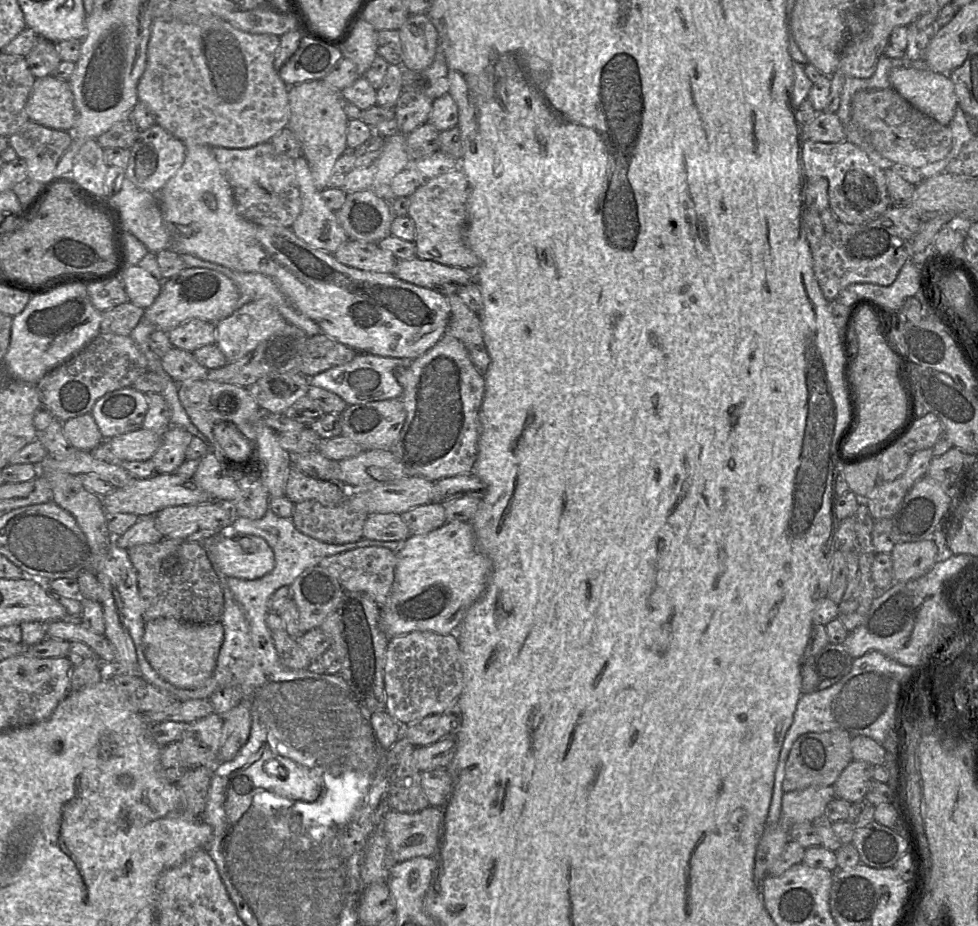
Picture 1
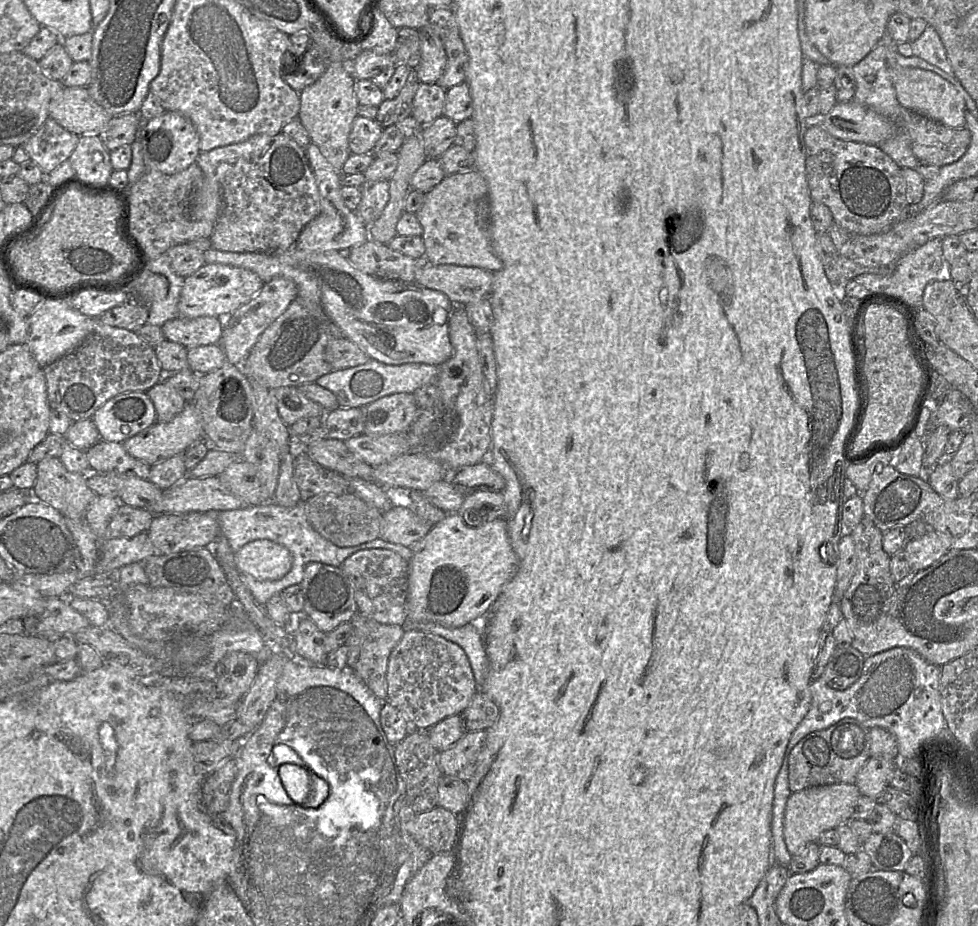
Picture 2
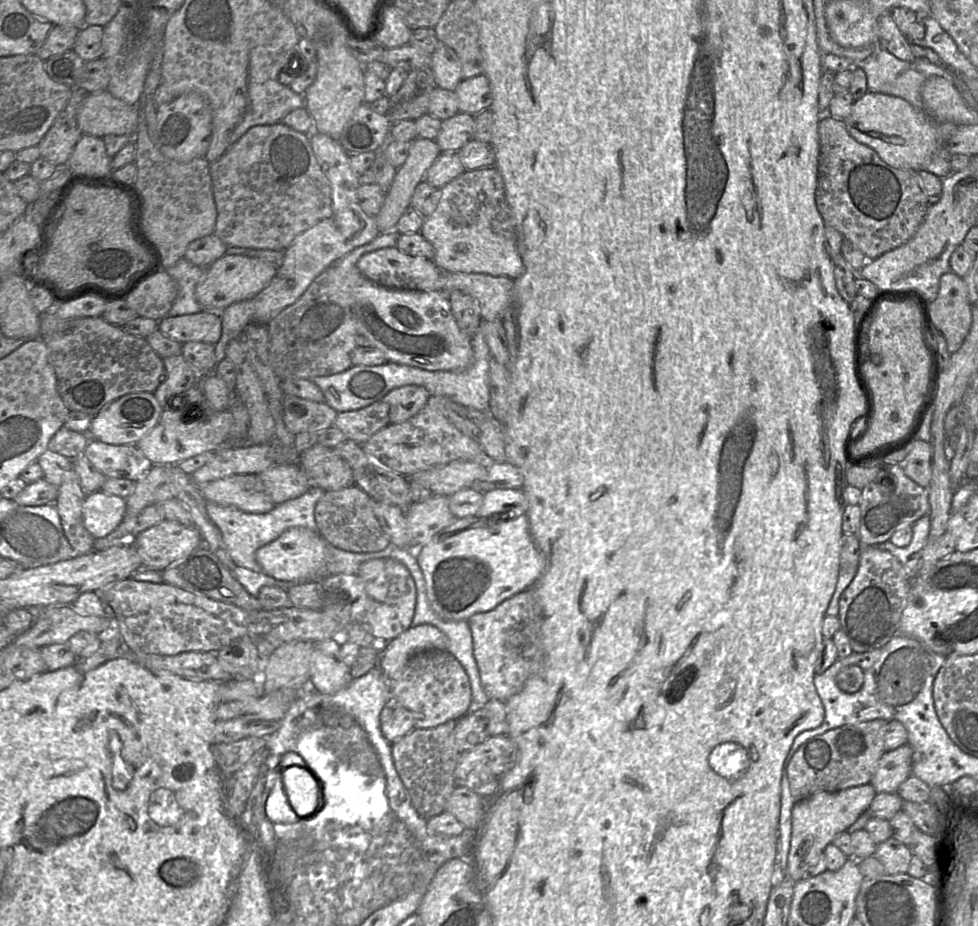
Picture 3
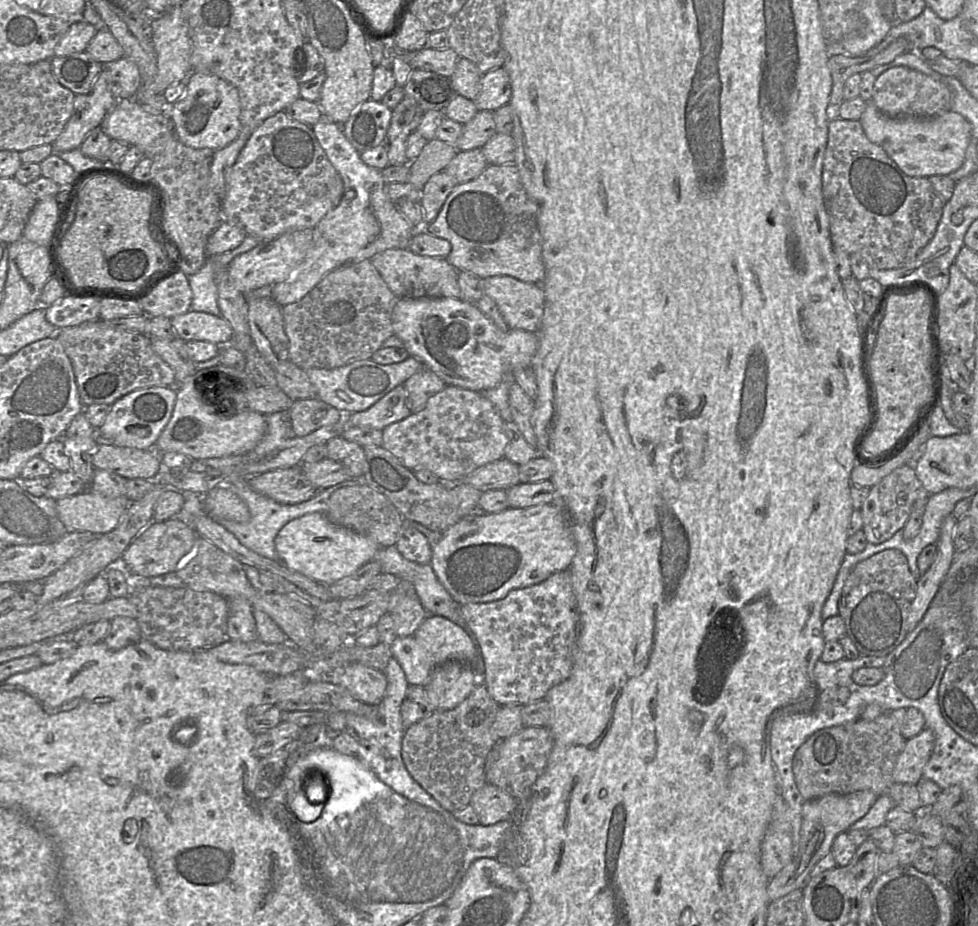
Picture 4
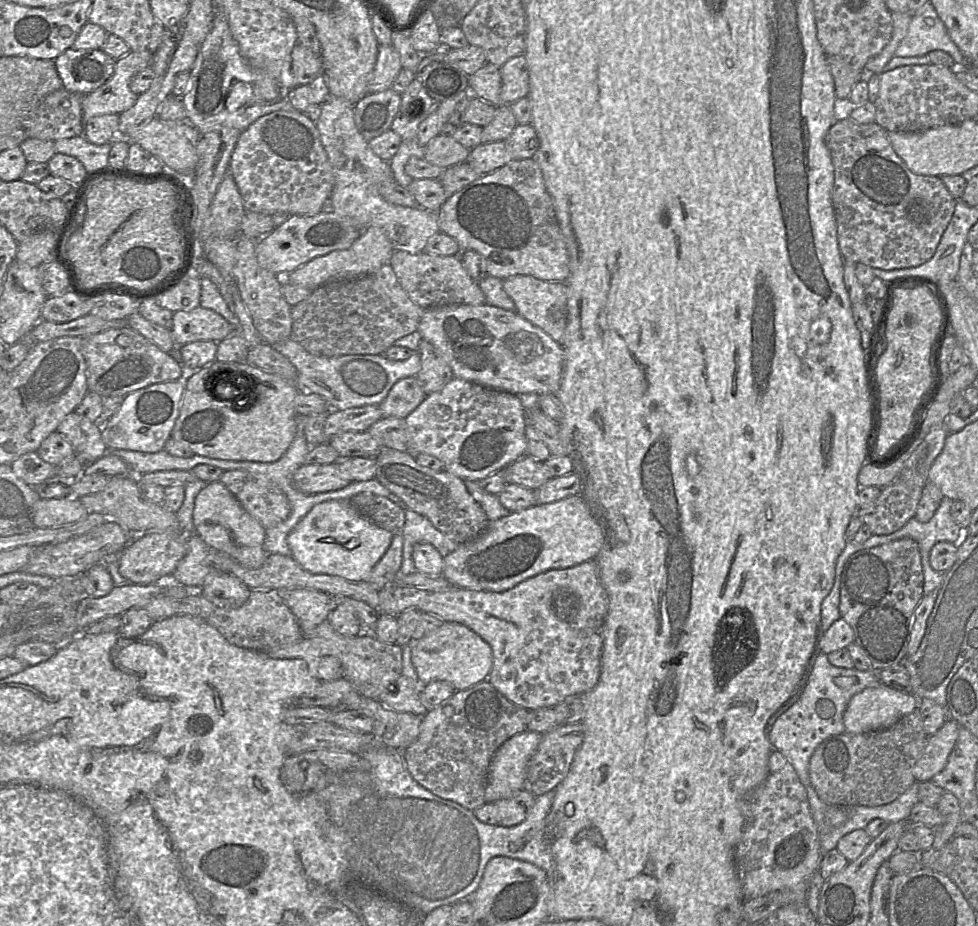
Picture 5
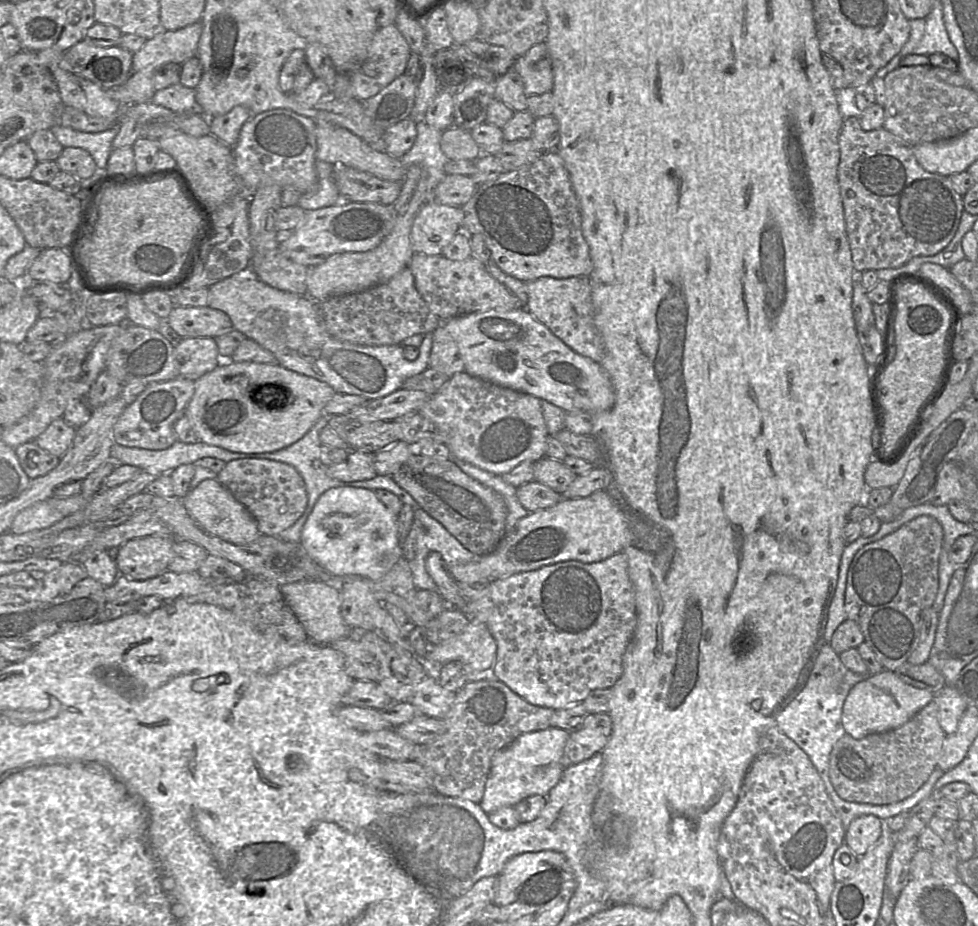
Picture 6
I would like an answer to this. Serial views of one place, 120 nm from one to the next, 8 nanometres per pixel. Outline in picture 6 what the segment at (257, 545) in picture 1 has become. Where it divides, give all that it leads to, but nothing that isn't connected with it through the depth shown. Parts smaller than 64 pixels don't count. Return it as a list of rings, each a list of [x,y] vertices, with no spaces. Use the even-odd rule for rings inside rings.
[[[340,486],[324,492],[302,528],[300,543],[309,556],[333,577],[361,577],[378,581],[403,557],[398,537],[398,515],[389,510],[373,490],[365,488]]]

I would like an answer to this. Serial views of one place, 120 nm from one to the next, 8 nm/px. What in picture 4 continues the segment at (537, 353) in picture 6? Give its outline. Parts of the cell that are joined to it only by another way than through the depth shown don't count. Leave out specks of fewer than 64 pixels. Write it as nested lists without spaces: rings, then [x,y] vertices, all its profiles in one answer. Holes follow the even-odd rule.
[[[400,298],[392,313],[394,335],[403,342],[403,348],[424,367],[433,371],[447,385],[485,391],[496,387],[505,377],[511,377],[516,368],[530,368],[538,348],[538,336],[521,329],[501,330],[476,305],[456,298]]]

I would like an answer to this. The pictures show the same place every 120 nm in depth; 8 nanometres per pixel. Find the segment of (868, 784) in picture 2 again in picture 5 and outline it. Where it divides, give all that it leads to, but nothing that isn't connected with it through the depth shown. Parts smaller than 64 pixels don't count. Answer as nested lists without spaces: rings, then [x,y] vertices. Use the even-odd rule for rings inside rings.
[[[947,720],[943,726],[929,737],[923,755],[913,769],[916,782],[930,781],[946,766],[959,734],[959,723]]]

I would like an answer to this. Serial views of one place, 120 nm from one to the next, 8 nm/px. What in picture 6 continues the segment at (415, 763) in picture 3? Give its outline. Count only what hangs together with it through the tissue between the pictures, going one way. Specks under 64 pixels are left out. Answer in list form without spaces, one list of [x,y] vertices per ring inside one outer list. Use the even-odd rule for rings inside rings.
[[[499,680],[469,681],[456,692],[451,708],[443,718],[445,732],[432,742],[416,745],[413,761],[430,773],[436,793],[479,804],[495,752],[524,733],[550,727],[553,711],[530,704]]]

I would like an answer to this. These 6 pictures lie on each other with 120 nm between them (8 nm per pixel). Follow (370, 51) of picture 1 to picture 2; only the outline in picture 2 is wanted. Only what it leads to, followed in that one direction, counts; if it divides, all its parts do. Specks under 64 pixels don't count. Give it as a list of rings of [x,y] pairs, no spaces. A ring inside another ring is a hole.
[[[378,9],[370,17],[370,31],[360,47],[362,51],[371,50],[376,54],[389,54],[393,52],[396,40],[397,29]]]

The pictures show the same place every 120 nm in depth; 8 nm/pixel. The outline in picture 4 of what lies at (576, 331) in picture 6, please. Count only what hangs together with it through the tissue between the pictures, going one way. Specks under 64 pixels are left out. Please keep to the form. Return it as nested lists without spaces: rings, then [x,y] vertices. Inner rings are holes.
[[[508,275],[481,278],[483,294],[496,303],[508,329],[538,332],[545,296],[540,284]]]

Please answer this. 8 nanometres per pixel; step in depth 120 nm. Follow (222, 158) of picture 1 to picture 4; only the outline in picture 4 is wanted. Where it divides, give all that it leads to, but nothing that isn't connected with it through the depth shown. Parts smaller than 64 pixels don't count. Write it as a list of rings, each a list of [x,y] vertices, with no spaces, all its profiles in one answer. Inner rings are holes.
[[[285,111],[266,118],[251,134],[235,163],[226,173],[226,192],[221,200],[223,221],[243,229],[260,242],[295,230],[314,228],[335,208],[343,195],[343,181],[319,144],[311,126],[290,118]]]

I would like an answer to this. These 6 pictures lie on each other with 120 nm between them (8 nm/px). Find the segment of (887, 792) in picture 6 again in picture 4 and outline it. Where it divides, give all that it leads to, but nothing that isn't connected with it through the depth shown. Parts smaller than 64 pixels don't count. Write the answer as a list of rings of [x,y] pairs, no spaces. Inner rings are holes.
[[[906,710],[885,711],[870,721],[858,719],[815,732],[796,751],[792,764],[796,785],[805,801],[859,790],[870,790],[878,796],[887,794],[895,783],[893,770],[907,741],[901,733]]]

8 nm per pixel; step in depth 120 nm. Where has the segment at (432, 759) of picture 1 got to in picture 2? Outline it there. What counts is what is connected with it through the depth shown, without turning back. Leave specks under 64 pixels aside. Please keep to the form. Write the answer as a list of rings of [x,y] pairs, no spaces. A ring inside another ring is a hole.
[[[485,731],[465,732],[450,748],[439,752],[438,764],[443,776],[468,781],[475,771],[485,738]]]

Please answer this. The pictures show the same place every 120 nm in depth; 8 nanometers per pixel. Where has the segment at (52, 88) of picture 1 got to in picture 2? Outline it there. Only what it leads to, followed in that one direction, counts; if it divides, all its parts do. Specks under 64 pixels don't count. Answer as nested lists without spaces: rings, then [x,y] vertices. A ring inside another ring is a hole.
[[[64,87],[49,102],[49,117],[78,136],[99,134],[111,120],[86,87]]]

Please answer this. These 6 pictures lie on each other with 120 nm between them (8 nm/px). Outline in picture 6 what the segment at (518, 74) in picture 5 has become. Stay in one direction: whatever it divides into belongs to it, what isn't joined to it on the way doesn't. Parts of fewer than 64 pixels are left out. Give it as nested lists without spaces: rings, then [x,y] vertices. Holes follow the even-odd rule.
[[[545,42],[538,43],[525,54],[516,57],[513,70],[521,76],[527,96],[552,91],[554,76]]]

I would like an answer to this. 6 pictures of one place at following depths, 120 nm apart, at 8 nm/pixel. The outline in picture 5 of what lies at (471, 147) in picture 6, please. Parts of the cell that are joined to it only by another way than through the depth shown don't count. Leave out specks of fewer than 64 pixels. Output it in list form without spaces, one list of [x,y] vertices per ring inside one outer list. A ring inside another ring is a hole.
[[[448,134],[438,135],[425,148],[425,161],[446,169],[465,162],[471,150]]]

